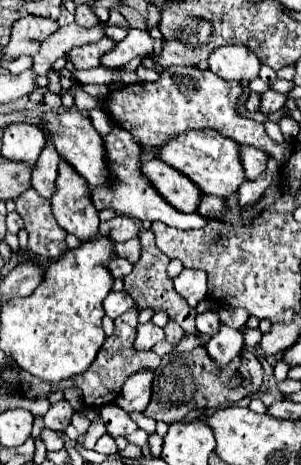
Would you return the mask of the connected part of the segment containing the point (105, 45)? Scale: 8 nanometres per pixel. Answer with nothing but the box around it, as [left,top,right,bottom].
[67,38,115,70]

